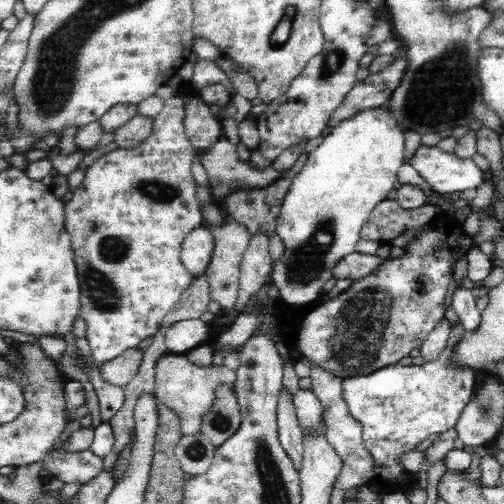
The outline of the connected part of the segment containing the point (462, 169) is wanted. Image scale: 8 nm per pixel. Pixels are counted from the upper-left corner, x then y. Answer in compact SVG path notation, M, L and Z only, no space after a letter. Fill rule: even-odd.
M422 144L410 158L410 166L416 168L420 176L430 185L432 191L440 196L453 194L454 192L466 192L468 189L477 189L484 182L484 172L476 166L471 158L462 160L461 157L448 152L442 152L436 146L424 146Z

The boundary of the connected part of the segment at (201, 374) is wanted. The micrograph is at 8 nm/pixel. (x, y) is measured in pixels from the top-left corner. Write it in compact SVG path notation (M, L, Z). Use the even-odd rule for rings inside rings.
M166 353L157 360L155 365L155 395L159 401L176 412L184 436L201 432L202 416L210 410L218 386L225 384L228 389L234 390L235 380L235 370L226 367L226 365L197 366L188 360L186 354Z

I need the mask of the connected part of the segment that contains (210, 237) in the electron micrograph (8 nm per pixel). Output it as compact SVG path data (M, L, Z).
M204 221L202 226L194 228L185 236L181 245L180 259L192 278L204 274L214 250L214 235L210 226L206 225Z

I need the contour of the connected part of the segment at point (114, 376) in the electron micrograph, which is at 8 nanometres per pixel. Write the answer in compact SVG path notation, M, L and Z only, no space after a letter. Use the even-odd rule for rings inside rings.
M138 347L124 351L120 356L99 365L100 376L104 382L120 389L126 386L137 373L144 351Z

